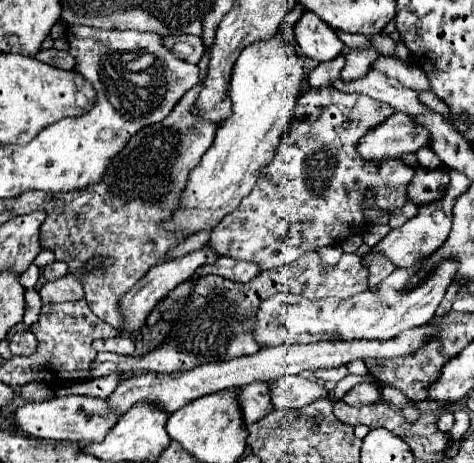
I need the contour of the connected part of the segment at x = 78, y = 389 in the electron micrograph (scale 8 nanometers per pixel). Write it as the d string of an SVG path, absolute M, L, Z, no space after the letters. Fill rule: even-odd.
M113 373L106 377L97 378L85 383L71 383L64 385L56 392L58 397L68 395L85 395L106 399L121 382L122 373Z

